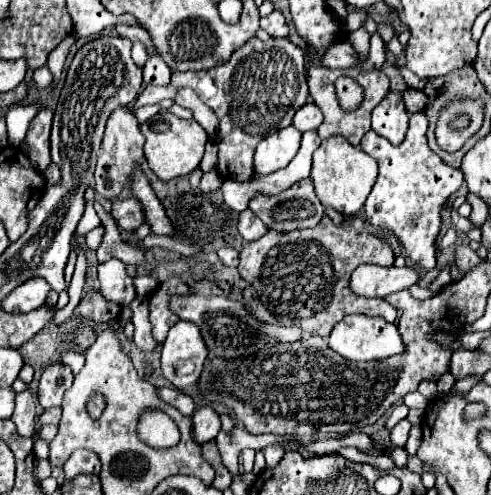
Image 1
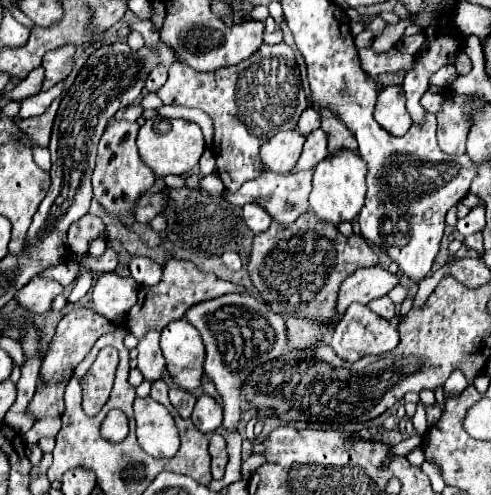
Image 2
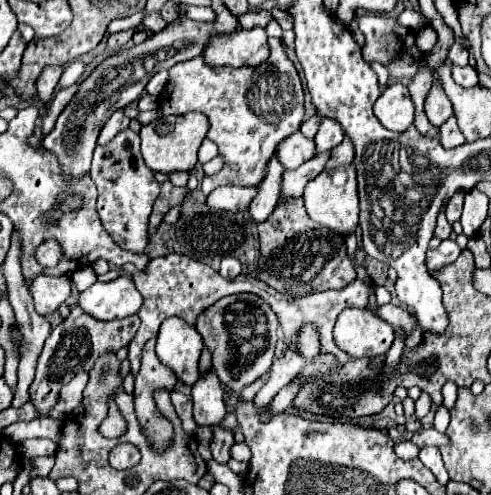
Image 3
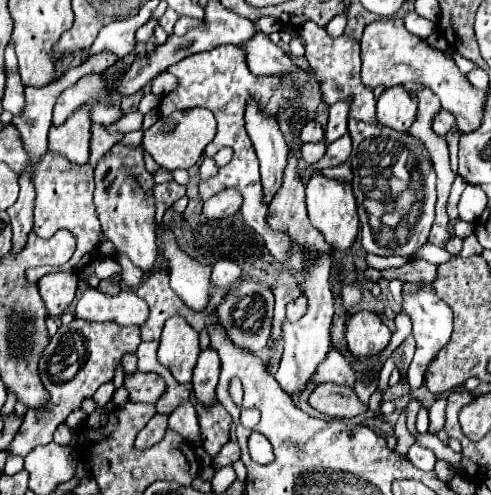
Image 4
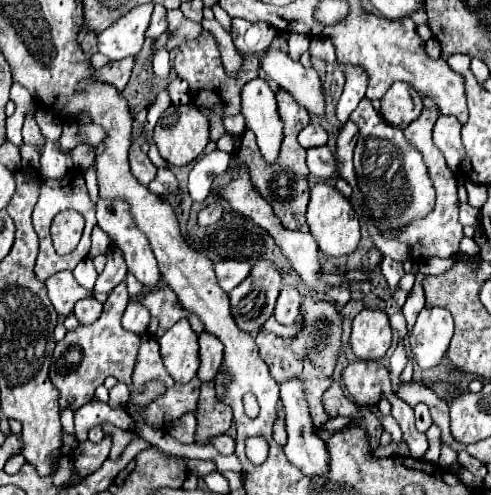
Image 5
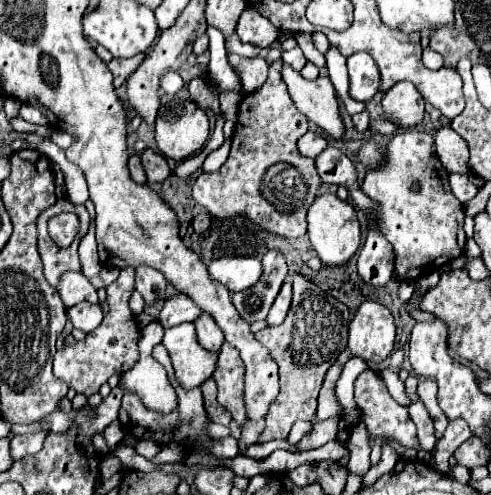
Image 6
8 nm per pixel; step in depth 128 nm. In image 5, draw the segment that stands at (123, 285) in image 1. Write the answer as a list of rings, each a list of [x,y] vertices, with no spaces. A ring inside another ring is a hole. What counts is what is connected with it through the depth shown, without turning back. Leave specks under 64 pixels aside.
[[[84,298],[74,308],[74,316],[78,318],[80,324],[96,322],[100,318],[100,312],[102,312],[102,304],[96,298]],[[131,299],[122,316],[123,328],[138,336],[143,336],[148,333],[148,324],[150,324],[148,308],[144,308],[138,300]]]

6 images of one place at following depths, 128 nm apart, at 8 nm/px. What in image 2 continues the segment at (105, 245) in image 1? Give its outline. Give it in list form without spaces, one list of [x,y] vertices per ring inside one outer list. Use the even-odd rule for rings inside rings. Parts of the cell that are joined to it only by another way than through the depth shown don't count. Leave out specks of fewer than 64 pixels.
[[[106,250],[100,258],[92,258],[92,256],[84,256],[80,260],[80,264],[84,266],[84,270],[90,272],[112,272],[118,264],[118,258],[114,254],[114,250]]]

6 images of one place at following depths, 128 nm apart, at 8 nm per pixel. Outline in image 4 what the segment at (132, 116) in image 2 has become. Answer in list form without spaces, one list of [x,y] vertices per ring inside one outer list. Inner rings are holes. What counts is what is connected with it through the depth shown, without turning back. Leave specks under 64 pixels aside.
[[[94,124],[92,126],[92,144],[90,144],[90,160],[88,164],[92,168],[96,168],[96,164],[100,162],[100,158],[122,138],[122,134],[108,134],[104,132],[102,124]]]

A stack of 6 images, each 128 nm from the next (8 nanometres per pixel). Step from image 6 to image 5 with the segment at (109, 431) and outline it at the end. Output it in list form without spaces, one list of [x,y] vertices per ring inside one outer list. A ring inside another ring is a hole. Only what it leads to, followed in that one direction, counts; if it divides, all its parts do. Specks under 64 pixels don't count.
[[[104,436],[104,440],[100,444],[92,444],[92,442],[82,442],[76,450],[74,450],[74,468],[76,472],[84,478],[92,472],[96,472],[102,462],[108,458],[108,452],[112,448],[112,440],[110,436]]]

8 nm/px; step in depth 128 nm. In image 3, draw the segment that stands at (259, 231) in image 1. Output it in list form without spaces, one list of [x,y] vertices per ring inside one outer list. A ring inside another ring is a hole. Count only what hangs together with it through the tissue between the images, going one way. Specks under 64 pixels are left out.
[[[274,154],[272,160],[266,164],[266,176],[258,186],[258,194],[254,196],[252,204],[248,206],[248,212],[256,222],[264,222],[272,214],[272,210],[280,198],[280,180],[282,180],[284,170],[286,168],[282,168],[280,160],[276,160],[276,154]]]

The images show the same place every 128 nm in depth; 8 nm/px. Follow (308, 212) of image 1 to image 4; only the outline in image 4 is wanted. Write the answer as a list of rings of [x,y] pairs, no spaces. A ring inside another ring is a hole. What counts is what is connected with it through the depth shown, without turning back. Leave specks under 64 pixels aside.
[[[346,134],[346,136],[342,136],[340,140],[328,144],[328,150],[326,150],[324,160],[316,162],[316,164],[310,166],[310,168],[320,168],[320,170],[322,170],[322,168],[332,168],[332,166],[336,166],[336,164],[344,164],[344,162],[348,160],[348,156],[350,156],[350,150],[352,150],[352,140],[350,140],[350,136]],[[228,188],[228,190],[218,192],[210,200],[206,200],[202,206],[202,212],[208,218],[228,218],[228,216],[238,212],[240,200],[242,200],[242,196],[236,190]]]

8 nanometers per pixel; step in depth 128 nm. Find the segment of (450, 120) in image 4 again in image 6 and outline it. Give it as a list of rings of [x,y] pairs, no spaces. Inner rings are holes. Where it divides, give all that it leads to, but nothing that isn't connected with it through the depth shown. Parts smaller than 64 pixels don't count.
[[[440,128],[434,140],[436,154],[442,166],[448,172],[468,174],[468,146],[464,144],[464,138],[456,134],[452,128]]]

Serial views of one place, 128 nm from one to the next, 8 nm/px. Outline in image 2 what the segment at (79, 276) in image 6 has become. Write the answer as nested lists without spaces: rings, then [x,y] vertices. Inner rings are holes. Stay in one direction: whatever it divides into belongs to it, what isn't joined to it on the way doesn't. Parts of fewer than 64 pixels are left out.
[[[34,276],[24,288],[18,290],[18,304],[32,314],[44,314],[52,308],[54,298],[62,292],[64,286],[56,280]]]

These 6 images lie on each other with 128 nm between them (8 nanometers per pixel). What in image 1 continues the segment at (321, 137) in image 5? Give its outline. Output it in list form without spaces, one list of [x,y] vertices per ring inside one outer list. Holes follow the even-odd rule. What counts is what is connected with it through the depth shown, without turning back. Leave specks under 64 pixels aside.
[[[306,102],[294,116],[294,126],[300,132],[308,132],[308,130],[316,130],[322,124],[322,112],[314,102]]]

